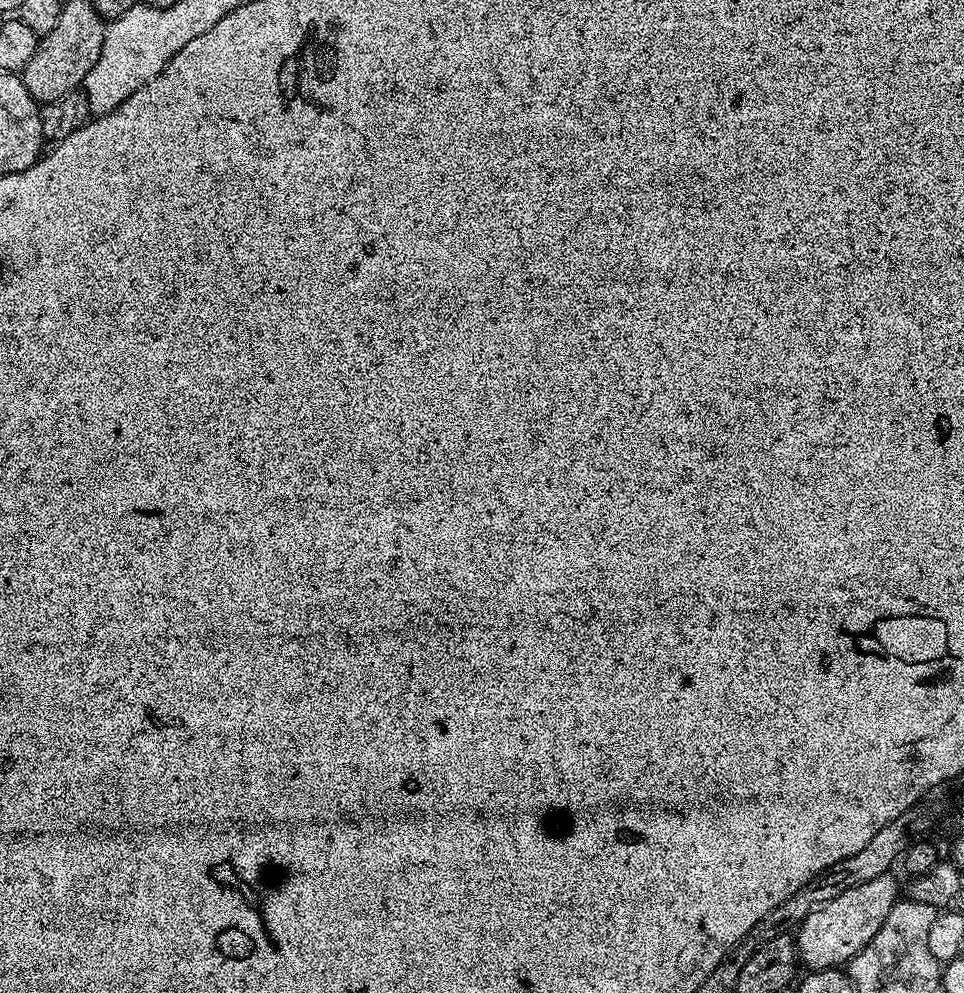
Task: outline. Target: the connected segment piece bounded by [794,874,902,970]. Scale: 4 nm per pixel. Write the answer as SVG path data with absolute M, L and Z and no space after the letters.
M895 875L879 876L862 886L850 886L846 894L838 894L823 908L815 908L795 929L796 951L801 965L805 969L840 968L853 960L878 934L882 922L892 913L893 906L901 899L900 884Z

